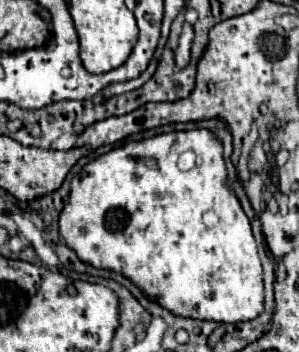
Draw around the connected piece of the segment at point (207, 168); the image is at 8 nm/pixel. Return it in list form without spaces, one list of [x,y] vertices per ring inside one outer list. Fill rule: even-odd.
[[[195,128],[127,142],[89,162],[71,180],[69,202],[59,216],[59,234],[65,244],[75,250],[79,260],[95,268],[121,272],[135,282],[145,296],[157,300],[157,304],[177,316],[243,322],[253,320],[263,312],[263,268],[251,222],[227,184],[223,144],[211,130]],[[185,150],[197,154],[197,166],[189,172],[177,168],[177,158]],[[207,212],[215,212],[217,220],[209,220]]]

